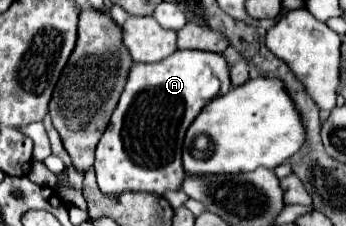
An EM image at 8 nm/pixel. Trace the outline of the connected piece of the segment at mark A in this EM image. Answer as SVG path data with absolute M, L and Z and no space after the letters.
M189 49L175 51L169 59L163 59L159 63L135 63L129 71L129 81L121 93L119 105L115 107L113 117L95 151L95 173L101 193L119 195L125 191L145 191L131 187L147 187L147 193L161 195L167 189L179 189L183 181L181 147L185 131L211 99L223 95L229 89L229 65L223 53L201 53Z

